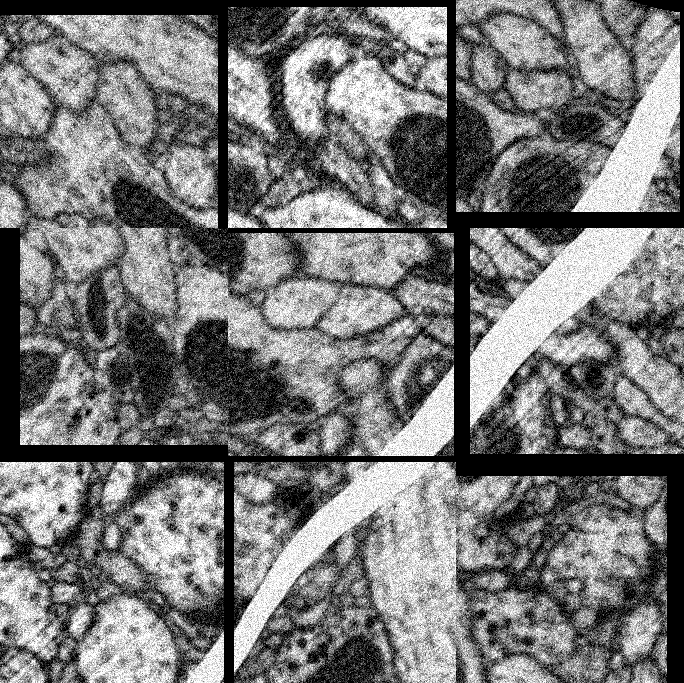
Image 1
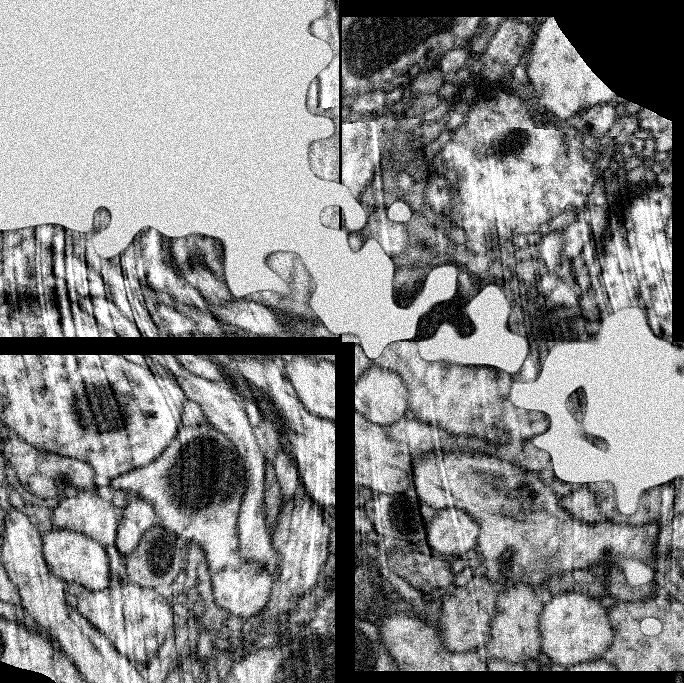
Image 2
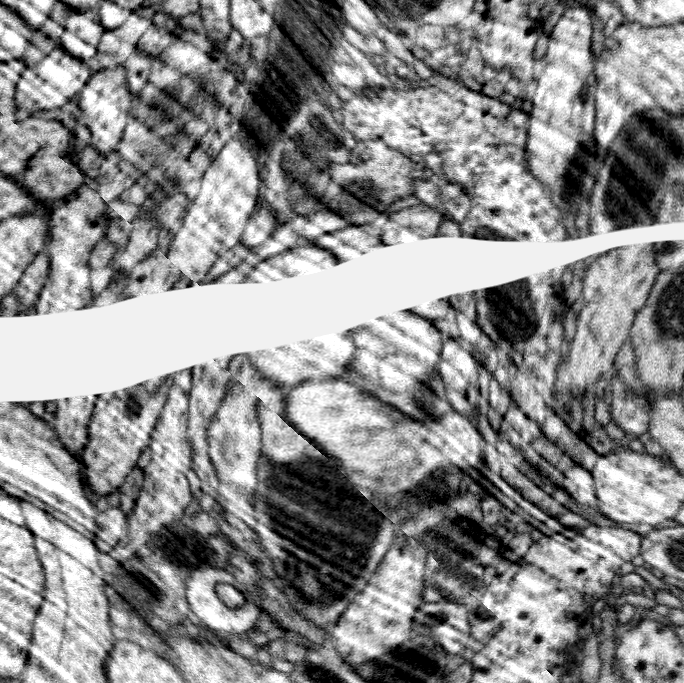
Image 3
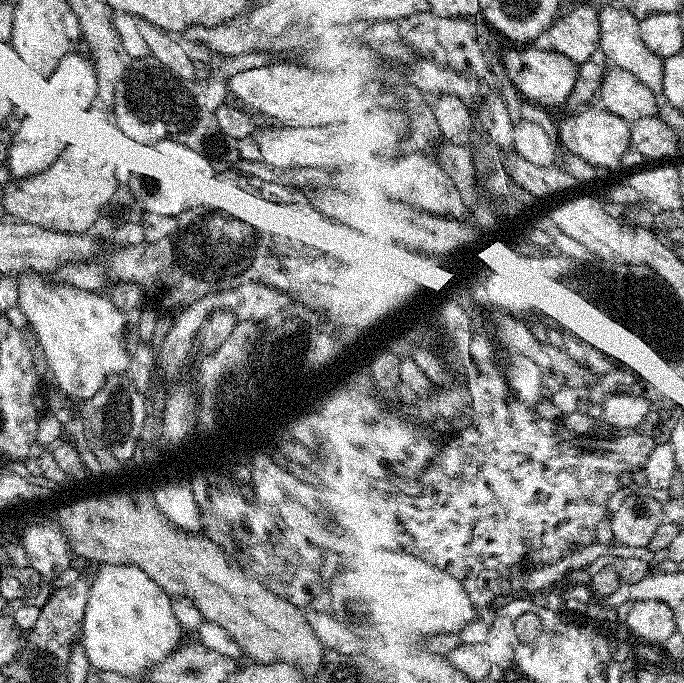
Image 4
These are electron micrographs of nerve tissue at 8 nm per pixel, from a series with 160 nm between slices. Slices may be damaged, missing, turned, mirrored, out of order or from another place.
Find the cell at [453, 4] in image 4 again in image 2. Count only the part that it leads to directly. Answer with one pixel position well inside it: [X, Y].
[71, 555]

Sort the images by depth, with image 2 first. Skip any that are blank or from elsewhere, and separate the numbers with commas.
2, 1, 3, 4

